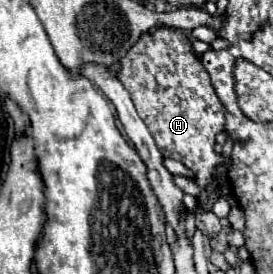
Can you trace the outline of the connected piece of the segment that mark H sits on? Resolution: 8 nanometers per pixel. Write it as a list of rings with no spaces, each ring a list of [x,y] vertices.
[[[157,28],[153,34],[143,34],[121,60],[117,78],[129,90],[161,154],[191,168],[195,182],[205,188],[213,180],[215,166],[229,166],[229,160],[213,150],[215,136],[225,130],[225,106],[217,98],[207,70],[191,52],[189,44],[191,40],[173,28]]]

